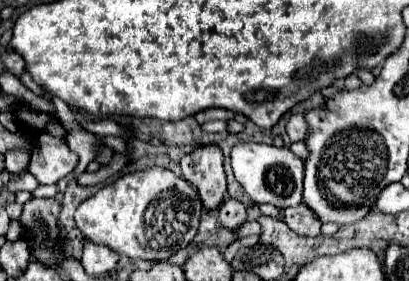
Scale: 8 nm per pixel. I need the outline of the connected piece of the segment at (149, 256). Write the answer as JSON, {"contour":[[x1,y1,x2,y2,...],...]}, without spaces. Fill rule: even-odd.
{"contour":[[152,165,102,187,86,203,80,203,74,219,88,241,108,245,130,259,156,263,188,247,198,231,200,213,202,201,198,199,196,187,168,167]]}

